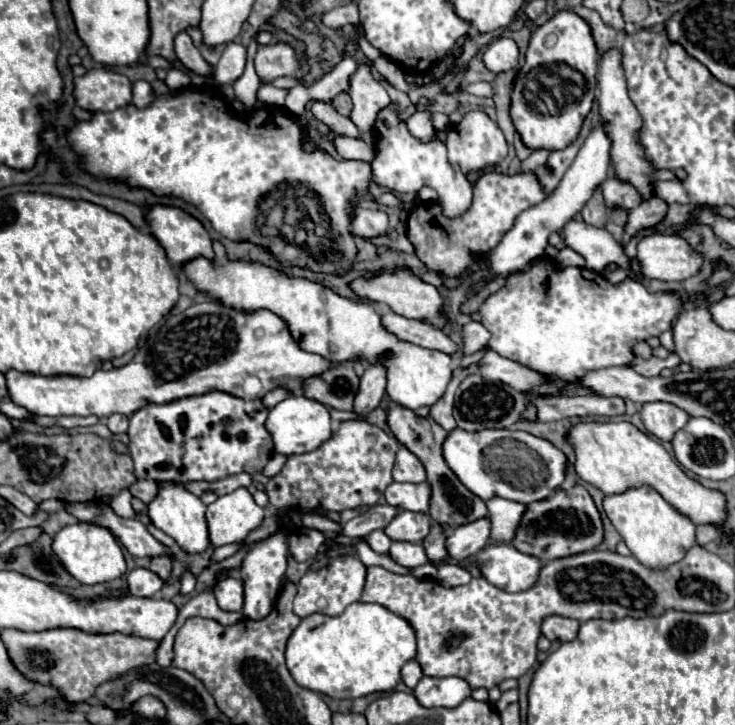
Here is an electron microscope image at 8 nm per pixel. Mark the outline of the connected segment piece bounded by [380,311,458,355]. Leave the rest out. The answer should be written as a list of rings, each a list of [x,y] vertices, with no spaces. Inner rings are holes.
[[[384,311],[380,315],[380,323],[388,333],[396,335],[402,341],[410,341],[426,349],[438,349],[448,355],[452,355],[458,349],[456,343],[452,343],[450,337],[438,331],[436,327],[414,321],[414,319],[406,319],[402,315],[396,315],[394,311]]]

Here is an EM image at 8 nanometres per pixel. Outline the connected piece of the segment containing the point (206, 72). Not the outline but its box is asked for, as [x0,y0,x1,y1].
[174,31,212,77]

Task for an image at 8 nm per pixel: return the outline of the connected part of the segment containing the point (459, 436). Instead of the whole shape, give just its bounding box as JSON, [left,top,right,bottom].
[444,429,568,505]

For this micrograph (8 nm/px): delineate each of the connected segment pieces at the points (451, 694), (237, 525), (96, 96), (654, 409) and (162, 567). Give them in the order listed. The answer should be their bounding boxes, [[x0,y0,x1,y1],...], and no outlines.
[[414,675,472,707],[206,487,264,547],[74,67,132,111],[640,401,690,441],[150,555,172,579]]

